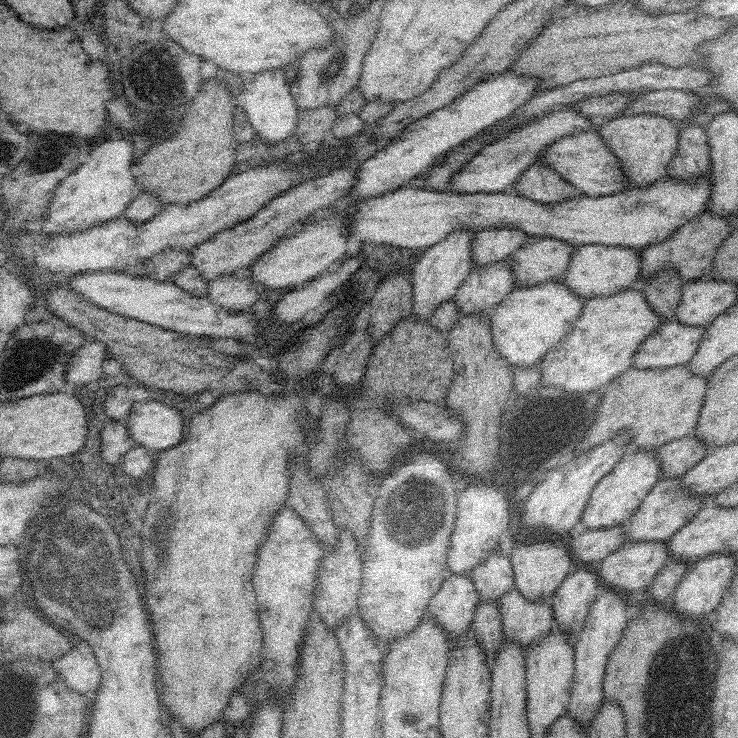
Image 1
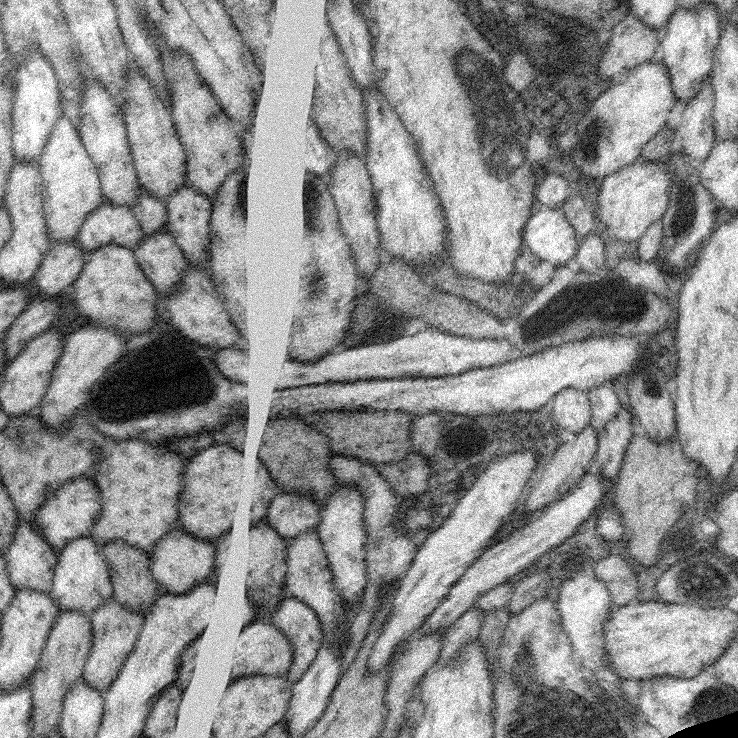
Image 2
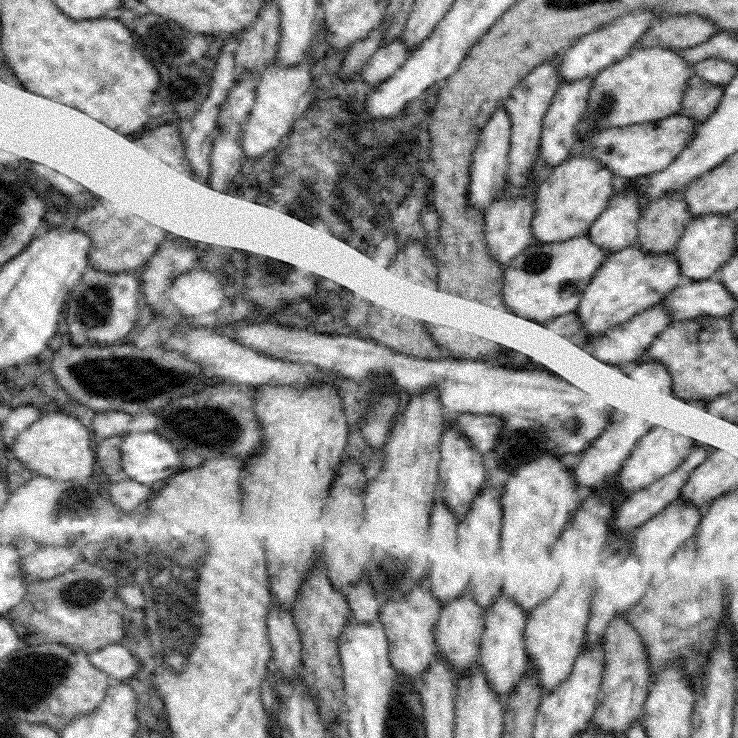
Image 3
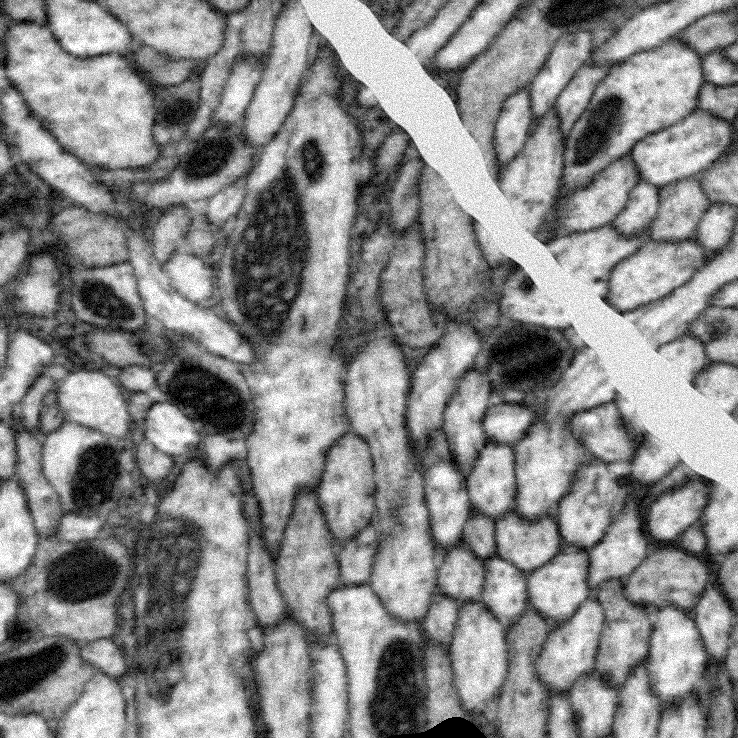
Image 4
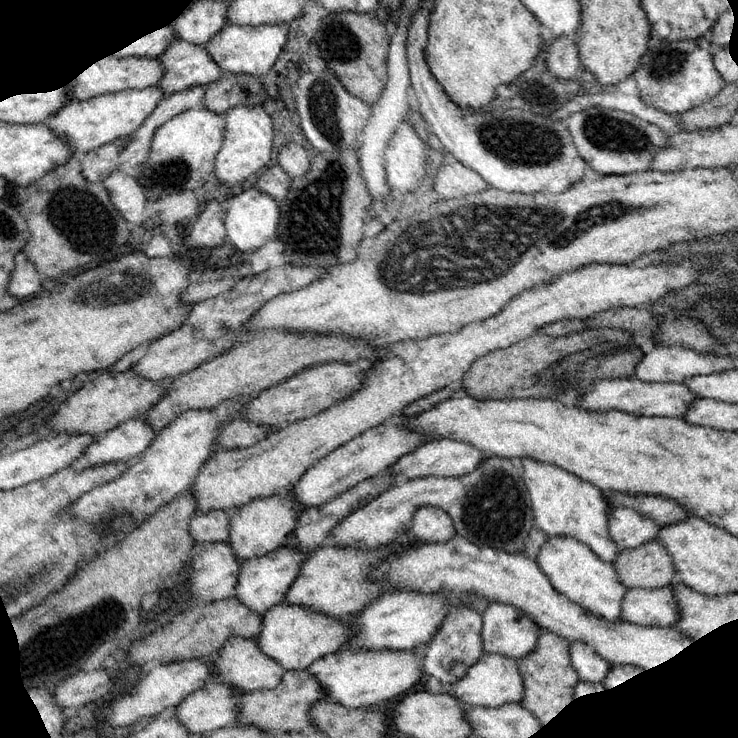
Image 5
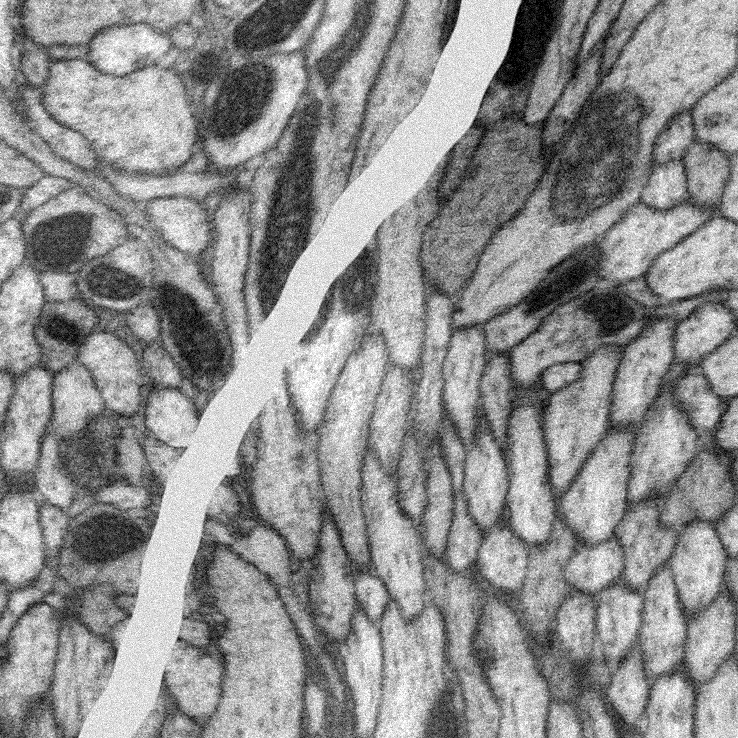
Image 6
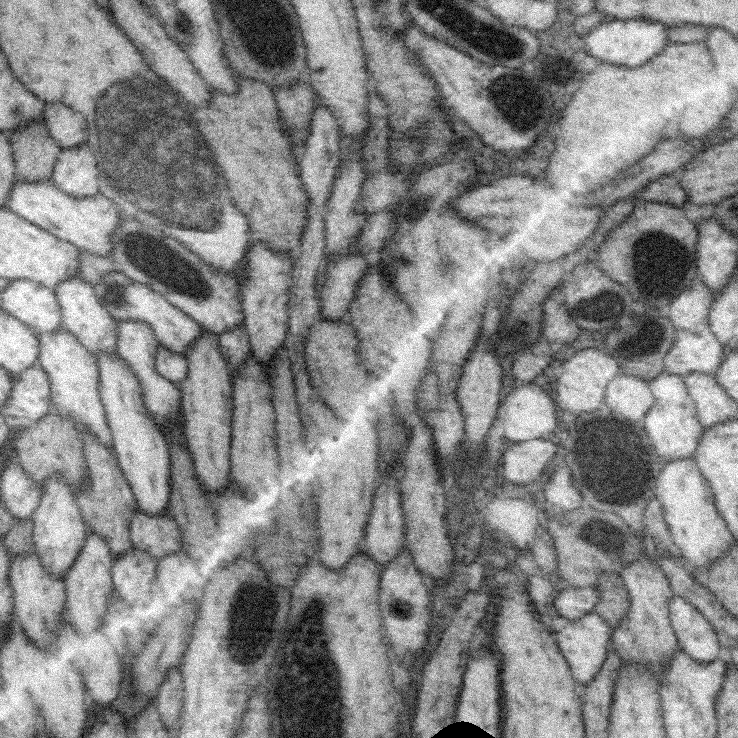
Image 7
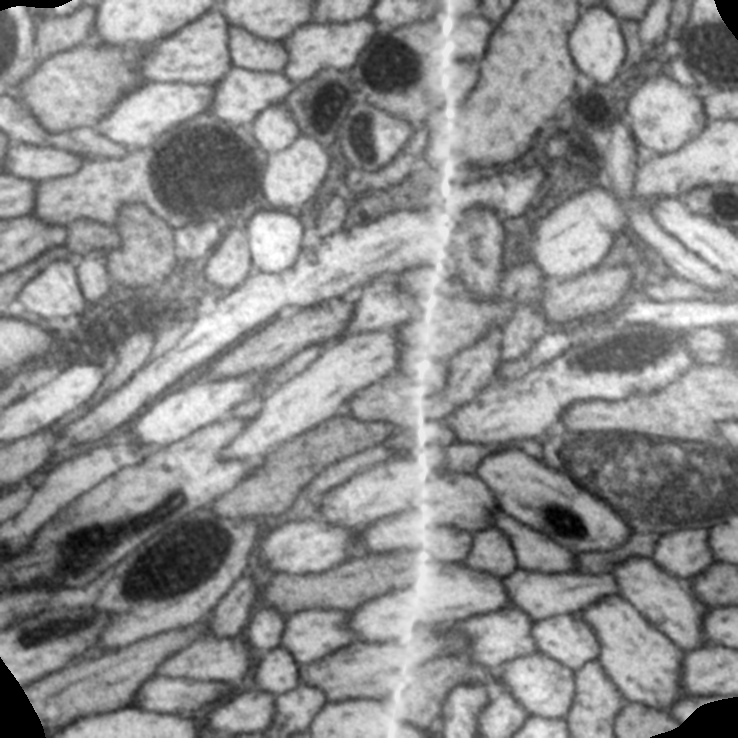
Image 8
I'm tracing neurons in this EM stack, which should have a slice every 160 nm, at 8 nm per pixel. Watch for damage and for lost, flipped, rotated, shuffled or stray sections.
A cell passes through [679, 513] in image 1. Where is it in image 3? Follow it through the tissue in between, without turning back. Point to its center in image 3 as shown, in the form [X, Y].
[729, 466]

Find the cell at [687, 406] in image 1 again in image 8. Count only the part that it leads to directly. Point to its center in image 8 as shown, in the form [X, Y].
[598, 702]

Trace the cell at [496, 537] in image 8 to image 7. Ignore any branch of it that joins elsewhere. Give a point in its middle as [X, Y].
[136, 339]

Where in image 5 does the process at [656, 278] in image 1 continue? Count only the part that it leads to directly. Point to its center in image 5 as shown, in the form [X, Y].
[649, 566]

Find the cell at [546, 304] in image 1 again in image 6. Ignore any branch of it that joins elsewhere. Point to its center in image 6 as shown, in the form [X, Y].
[628, 249]

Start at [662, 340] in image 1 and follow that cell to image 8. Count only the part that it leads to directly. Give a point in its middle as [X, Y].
[718, 671]

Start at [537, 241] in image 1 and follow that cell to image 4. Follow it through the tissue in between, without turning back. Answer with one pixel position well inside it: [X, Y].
[602, 203]

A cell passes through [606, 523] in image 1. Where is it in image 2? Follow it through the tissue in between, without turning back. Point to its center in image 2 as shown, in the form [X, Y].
[22, 384]

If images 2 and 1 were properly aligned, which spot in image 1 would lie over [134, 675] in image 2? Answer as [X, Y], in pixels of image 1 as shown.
[713, 189]

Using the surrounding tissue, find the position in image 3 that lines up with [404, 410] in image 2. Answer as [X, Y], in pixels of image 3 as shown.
[363, 356]

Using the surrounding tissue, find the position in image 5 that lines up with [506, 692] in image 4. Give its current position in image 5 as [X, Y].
[149, 632]

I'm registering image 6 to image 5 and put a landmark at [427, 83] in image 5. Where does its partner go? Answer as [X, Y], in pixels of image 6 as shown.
[139, 173]

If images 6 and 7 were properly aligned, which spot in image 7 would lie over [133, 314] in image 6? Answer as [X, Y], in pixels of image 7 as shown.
[578, 336]

